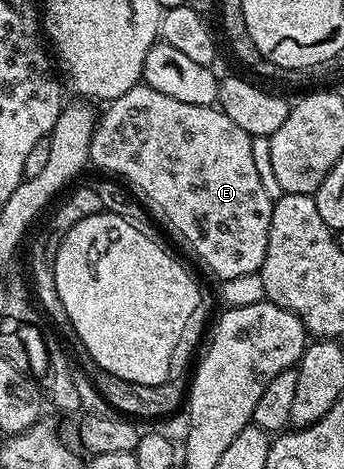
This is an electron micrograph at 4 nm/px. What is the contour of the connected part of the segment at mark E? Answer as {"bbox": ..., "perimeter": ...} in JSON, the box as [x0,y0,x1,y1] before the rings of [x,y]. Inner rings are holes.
{"bbox":[90,84,275,280],"perimeter":[[[146,84],[129,88],[129,92],[125,92],[125,96],[114,98],[104,110],[107,111],[104,114],[102,111],[101,117],[95,123],[95,131],[91,137],[90,165],[96,166],[99,170],[108,170],[111,173],[108,175],[126,183],[145,203],[145,209],[152,219],[158,225],[160,222],[175,237],[177,245],[184,246],[191,254],[196,254],[216,274],[216,279],[222,280],[233,276],[258,274],[265,260],[265,248],[269,248],[269,220],[273,216],[275,204],[269,196],[269,192],[265,192],[265,187],[261,185],[261,175],[257,173],[257,167],[255,167],[253,144],[251,143],[252,135],[247,134],[245,128],[233,124],[233,120],[229,120],[229,116],[225,116],[225,112],[215,106],[181,104],[181,100],[173,100],[169,96],[165,96],[165,92],[157,92]]]}

